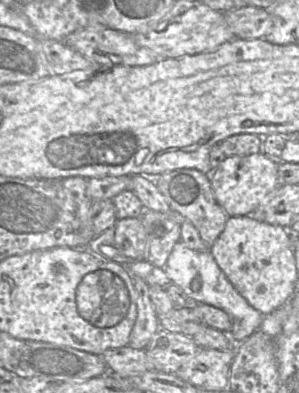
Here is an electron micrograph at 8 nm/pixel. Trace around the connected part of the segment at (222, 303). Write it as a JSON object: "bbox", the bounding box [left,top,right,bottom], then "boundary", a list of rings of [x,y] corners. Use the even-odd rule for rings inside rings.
{"bbox":[164,240,264,343],"boundary":[[[180,240],[174,245],[164,270],[169,280],[187,295],[190,303],[220,308],[231,317],[232,329],[229,335],[233,343],[243,342],[259,328],[264,315],[254,309],[235,289],[217,265],[210,251],[193,250]]]}

